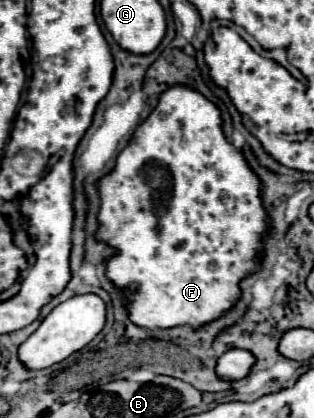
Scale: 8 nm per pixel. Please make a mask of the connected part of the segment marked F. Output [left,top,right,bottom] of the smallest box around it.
[97,86,267,326]

